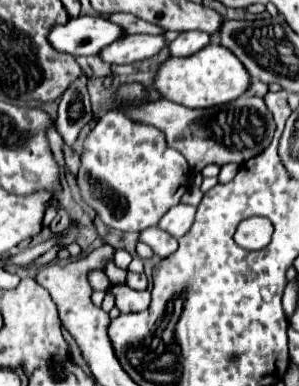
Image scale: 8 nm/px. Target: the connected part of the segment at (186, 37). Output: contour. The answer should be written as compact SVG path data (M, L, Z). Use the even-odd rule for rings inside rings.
M181 32L171 44L171 54L177 56L177 58L185 58L185 56L191 56L195 52L199 52L201 48L205 48L207 44L211 42L211 36L207 32Z

